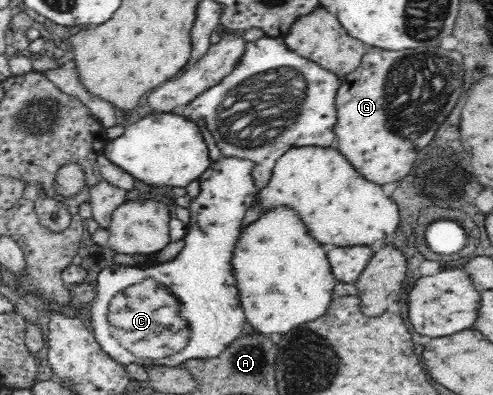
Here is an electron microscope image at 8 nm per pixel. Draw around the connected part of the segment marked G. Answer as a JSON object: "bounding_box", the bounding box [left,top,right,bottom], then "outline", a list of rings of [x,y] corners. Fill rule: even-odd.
{"bounding_box":[335,46,464,184],"outline":[[[371,46],[362,57],[360,66],[341,77],[336,95],[338,123],[336,123],[335,147],[352,159],[354,167],[360,167],[364,176],[379,184],[400,181],[414,167],[418,151],[424,149],[438,127],[448,119],[464,91],[464,61],[458,50],[440,51],[440,46],[420,46],[414,49],[392,51]]]}

